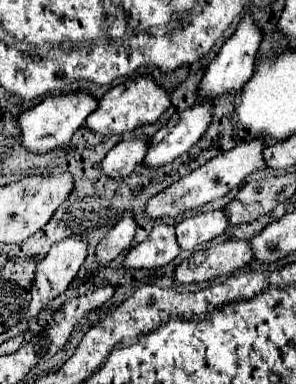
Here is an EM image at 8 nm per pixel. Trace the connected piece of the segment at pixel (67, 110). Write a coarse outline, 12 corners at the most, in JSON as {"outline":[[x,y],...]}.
{"outline":[[45,97],[17,117],[21,147],[43,155],[71,141],[97,101]]}

